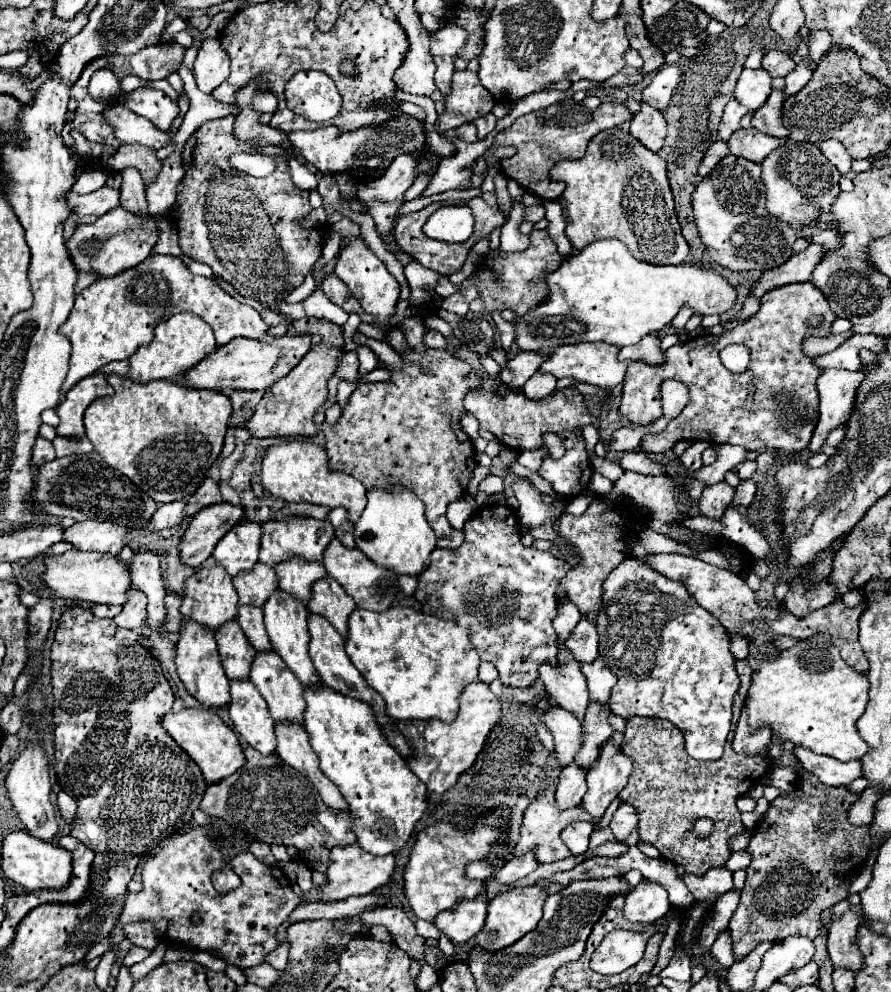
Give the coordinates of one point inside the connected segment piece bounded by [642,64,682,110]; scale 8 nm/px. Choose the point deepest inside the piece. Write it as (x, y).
(658, 94)

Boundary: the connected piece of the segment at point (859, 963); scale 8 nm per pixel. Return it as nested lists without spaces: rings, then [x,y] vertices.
[[[846,912],[840,916],[840,920],[832,924],[828,934],[828,954],[834,970],[836,968],[846,968],[852,972],[862,970],[864,956],[856,944],[856,932],[860,922],[862,916],[858,916],[856,912]]]

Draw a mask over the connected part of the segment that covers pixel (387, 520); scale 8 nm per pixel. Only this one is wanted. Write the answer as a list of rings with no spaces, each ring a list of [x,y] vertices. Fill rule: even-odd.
[[[402,484],[394,488],[372,488],[368,492],[368,504],[354,528],[356,546],[370,556],[376,564],[382,564],[400,574],[420,574],[430,564],[430,552],[436,548],[436,534],[426,520],[424,502]]]

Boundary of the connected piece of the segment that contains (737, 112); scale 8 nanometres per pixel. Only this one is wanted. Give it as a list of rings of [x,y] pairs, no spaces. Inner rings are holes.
[[[736,98],[730,100],[730,104],[726,104],[722,122],[718,126],[718,138],[720,140],[728,140],[730,134],[740,128],[740,120],[742,120],[744,114],[748,114],[748,108],[744,104],[740,104]]]

